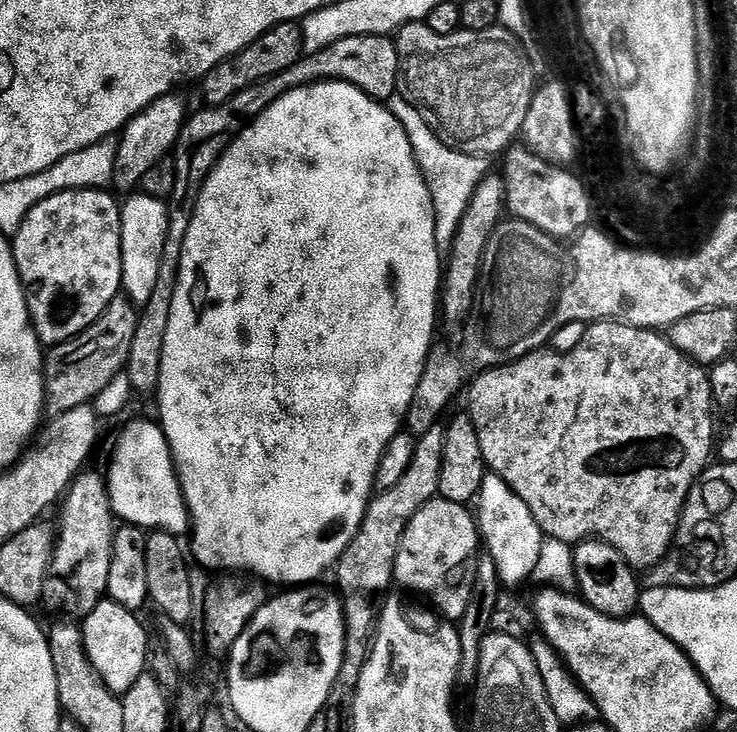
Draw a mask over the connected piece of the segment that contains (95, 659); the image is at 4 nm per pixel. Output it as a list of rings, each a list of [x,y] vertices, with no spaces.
[[[107,598],[100,600],[98,606],[94,606],[94,610],[83,617],[82,631],[86,654],[94,670],[111,692],[128,692],[130,686],[134,686],[134,682],[138,682],[138,678],[145,675],[148,667],[147,644],[150,633],[144,629],[140,618],[126,606],[118,606],[118,602]]]

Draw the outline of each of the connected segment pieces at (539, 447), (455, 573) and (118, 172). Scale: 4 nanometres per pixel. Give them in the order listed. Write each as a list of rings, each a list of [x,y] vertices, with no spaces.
[[[601,320],[589,327],[582,338],[582,342],[578,344],[577,348],[570,351],[570,353],[558,353],[553,350],[541,350],[539,352],[532,352],[529,356],[524,356],[520,360],[514,360],[511,364],[501,364],[499,368],[490,368],[479,373],[480,377],[476,381],[471,381],[468,392],[468,408],[467,411],[472,417],[474,426],[478,430],[478,442],[482,446],[482,454],[484,455],[484,461],[488,464],[489,469],[495,475],[501,476],[501,478],[512,487],[512,491],[518,494],[518,498],[522,498],[522,502],[526,502],[526,506],[530,506],[530,514],[534,514],[534,518],[538,522],[538,526],[544,531],[545,537],[561,540],[567,544],[573,546],[589,539],[595,538],[602,540],[604,543],[614,546],[622,554],[622,558],[626,558],[626,562],[633,570],[651,570],[656,567],[657,564],[661,564],[668,556],[668,551],[672,548],[672,541],[676,538],[676,531],[680,525],[680,515],[684,513],[684,503],[688,501],[688,495],[692,492],[693,486],[696,481],[703,477],[706,469],[709,467],[710,461],[714,456],[714,441],[718,436],[718,428],[716,432],[716,420],[712,417],[712,406],[714,407],[714,397],[712,393],[712,387],[709,384],[709,373],[705,371],[701,365],[692,360],[686,354],[679,352],[674,345],[672,345],[671,339],[667,335],[661,334],[659,331],[650,328],[635,328],[629,324],[622,324],[615,320]]]
[[[439,498],[430,501],[406,526],[402,534],[402,542],[398,546],[398,558],[396,559],[397,585],[409,588],[412,592],[421,592],[428,596],[433,609],[443,619],[449,622],[459,622],[466,614],[466,606],[470,606],[470,594],[474,590],[474,578],[476,577],[476,561],[482,551],[482,537],[475,515],[468,513],[469,509],[462,504],[455,504],[449,500]]]
[[[176,94],[155,100],[150,107],[136,115],[122,129],[122,135],[118,140],[116,166],[112,175],[115,187],[135,189],[140,183],[142,174],[146,174],[146,170],[150,170],[154,162],[165,159],[175,149],[176,140],[184,129],[185,119],[184,104]]]

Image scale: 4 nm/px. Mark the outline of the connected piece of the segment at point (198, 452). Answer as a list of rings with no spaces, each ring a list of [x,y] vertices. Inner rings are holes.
[[[330,80],[305,84],[302,88],[290,90],[260,113],[251,122],[245,123],[237,132],[231,146],[222,154],[222,158],[212,167],[212,173],[202,186],[202,194],[196,203],[196,209],[190,222],[190,230],[186,230],[186,242],[182,246],[182,262],[178,270],[178,282],[174,290],[174,303],[170,306],[170,323],[166,325],[166,342],[162,342],[162,370],[160,371],[160,417],[158,423],[163,428],[168,445],[172,451],[172,460],[176,463],[176,475],[180,478],[180,488],[184,491],[184,501],[188,504],[190,517],[190,552],[195,563],[201,569],[220,568],[216,570],[247,570],[251,575],[265,581],[277,580],[284,586],[308,586],[324,571],[331,569],[340,555],[350,546],[354,534],[358,534],[364,511],[374,495],[376,471],[380,465],[382,454],[396,433],[401,431],[405,423],[408,407],[412,405],[414,394],[428,365],[428,357],[433,351],[432,335],[438,324],[438,305],[442,300],[442,246],[436,237],[436,211],[432,195],[428,189],[426,178],[416,161],[414,150],[410,146],[410,138],[406,130],[402,130],[402,122],[394,118],[391,110],[381,101],[372,99],[353,84],[343,84],[341,80]]]

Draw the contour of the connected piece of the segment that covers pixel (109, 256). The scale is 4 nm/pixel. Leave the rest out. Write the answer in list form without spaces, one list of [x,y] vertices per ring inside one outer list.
[[[79,188],[73,192],[54,194],[50,198],[46,198],[46,202],[38,202],[38,206],[34,206],[34,210],[30,210],[30,214],[22,222],[22,226],[16,231],[16,235],[11,237],[12,257],[20,275],[20,284],[24,288],[24,297],[28,303],[28,316],[32,319],[32,326],[36,329],[36,336],[41,345],[55,346],[65,344],[67,340],[73,340],[94,322],[98,322],[98,318],[102,318],[102,314],[110,306],[110,302],[114,302],[114,298],[121,295],[124,283],[122,278],[122,234],[120,233],[121,205],[118,200],[116,204],[115,198],[110,193],[111,191],[98,188]]]

